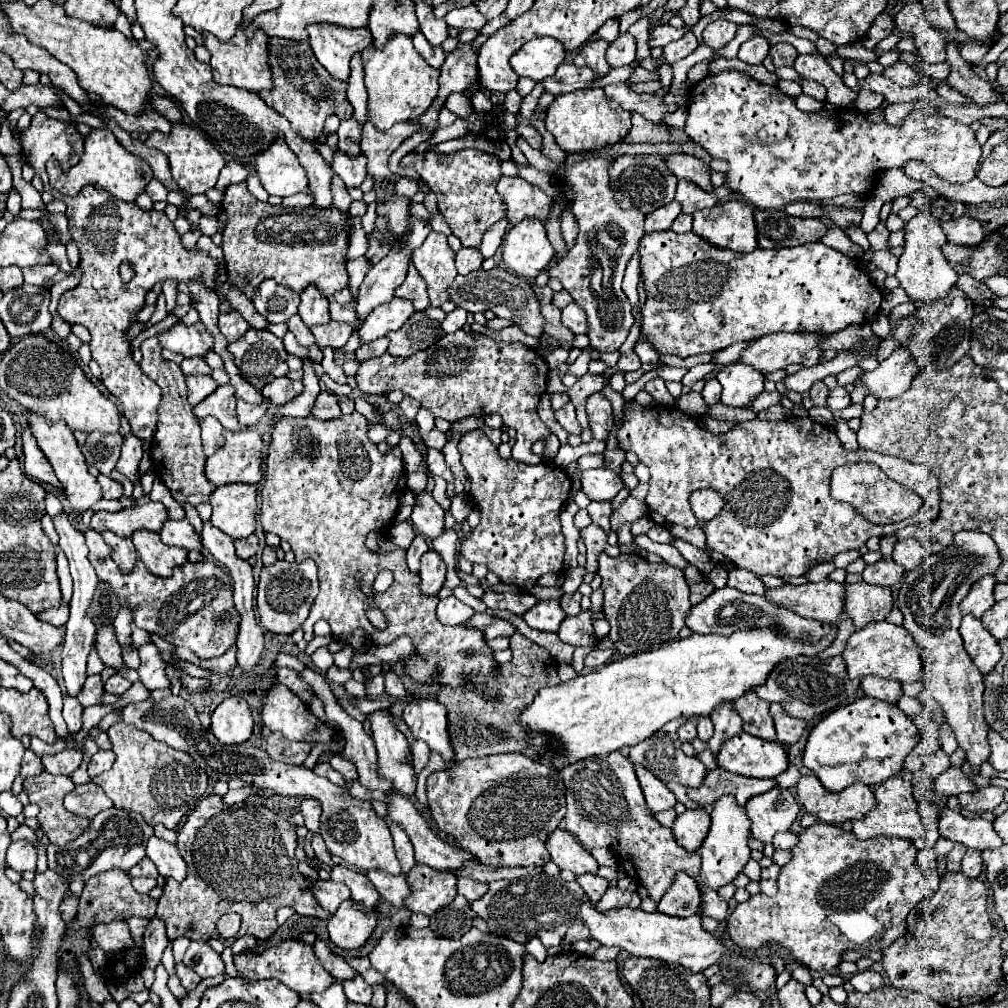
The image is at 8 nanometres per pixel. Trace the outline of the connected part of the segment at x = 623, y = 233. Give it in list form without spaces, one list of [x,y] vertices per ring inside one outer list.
[[[589,158],[565,170],[565,180],[577,192],[577,198],[573,202],[573,214],[579,222],[579,238],[565,256],[565,260],[561,260],[549,272],[549,276],[561,280],[563,288],[571,292],[573,300],[587,312],[591,340],[589,346],[601,352],[617,350],[625,342],[635,322],[631,316],[631,304],[621,290],[621,280],[633,250],[645,234],[645,214],[641,214],[639,210],[621,210],[611,196],[611,190],[607,186],[607,166],[609,160]]]

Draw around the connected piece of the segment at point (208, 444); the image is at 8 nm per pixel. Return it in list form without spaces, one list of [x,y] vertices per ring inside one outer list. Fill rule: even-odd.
[[[201,418],[201,440],[203,440],[203,452],[211,456],[223,446],[223,426],[215,422],[215,418]]]

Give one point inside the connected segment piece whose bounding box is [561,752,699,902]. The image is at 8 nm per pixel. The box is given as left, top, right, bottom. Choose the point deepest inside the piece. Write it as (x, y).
(605, 808)

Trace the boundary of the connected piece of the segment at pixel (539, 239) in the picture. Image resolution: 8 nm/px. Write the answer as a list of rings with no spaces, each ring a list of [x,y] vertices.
[[[525,218],[505,238],[503,264],[523,278],[535,278],[555,256],[545,226],[537,218]]]

